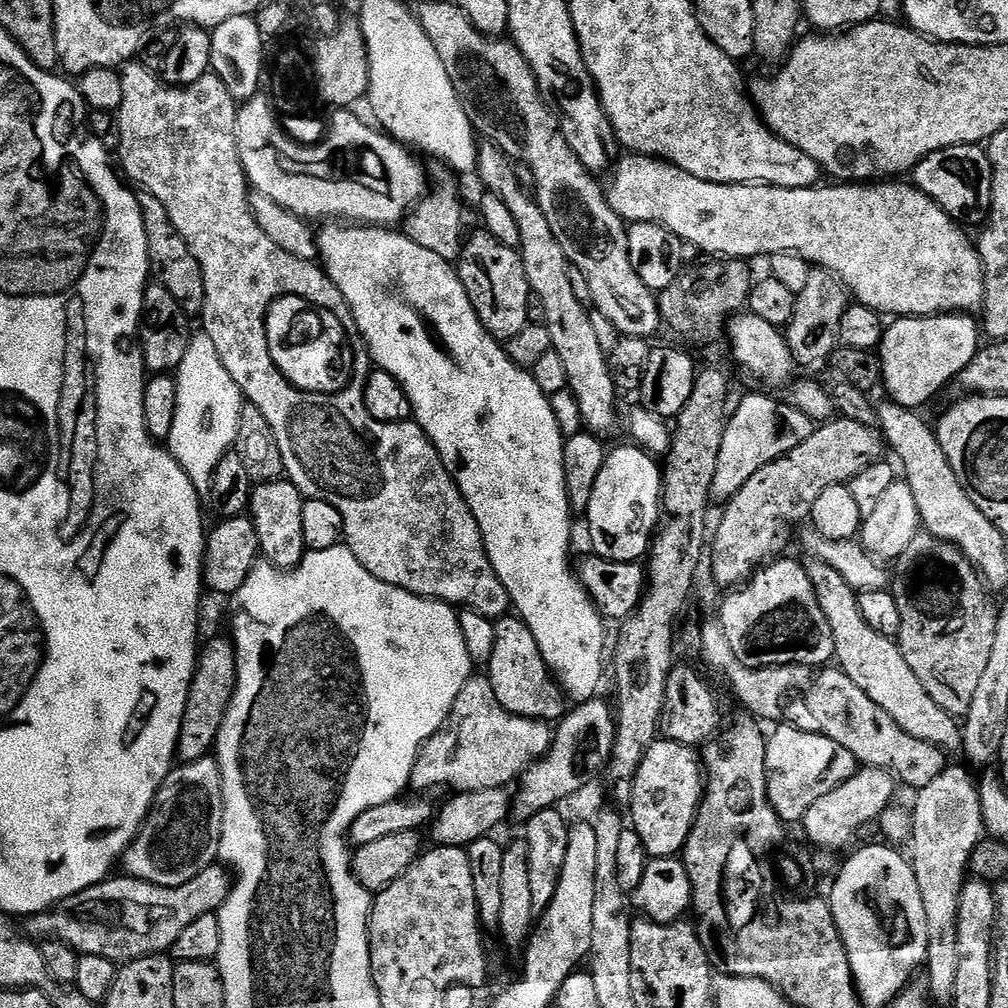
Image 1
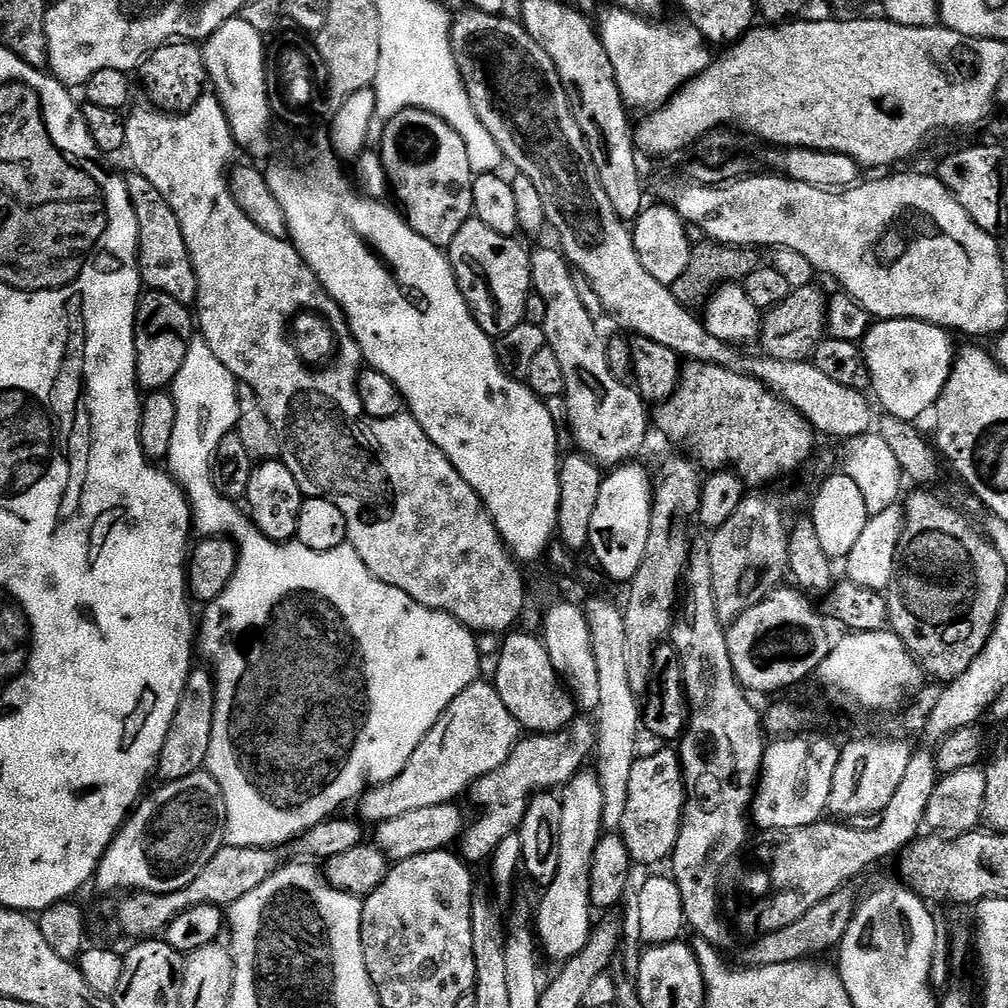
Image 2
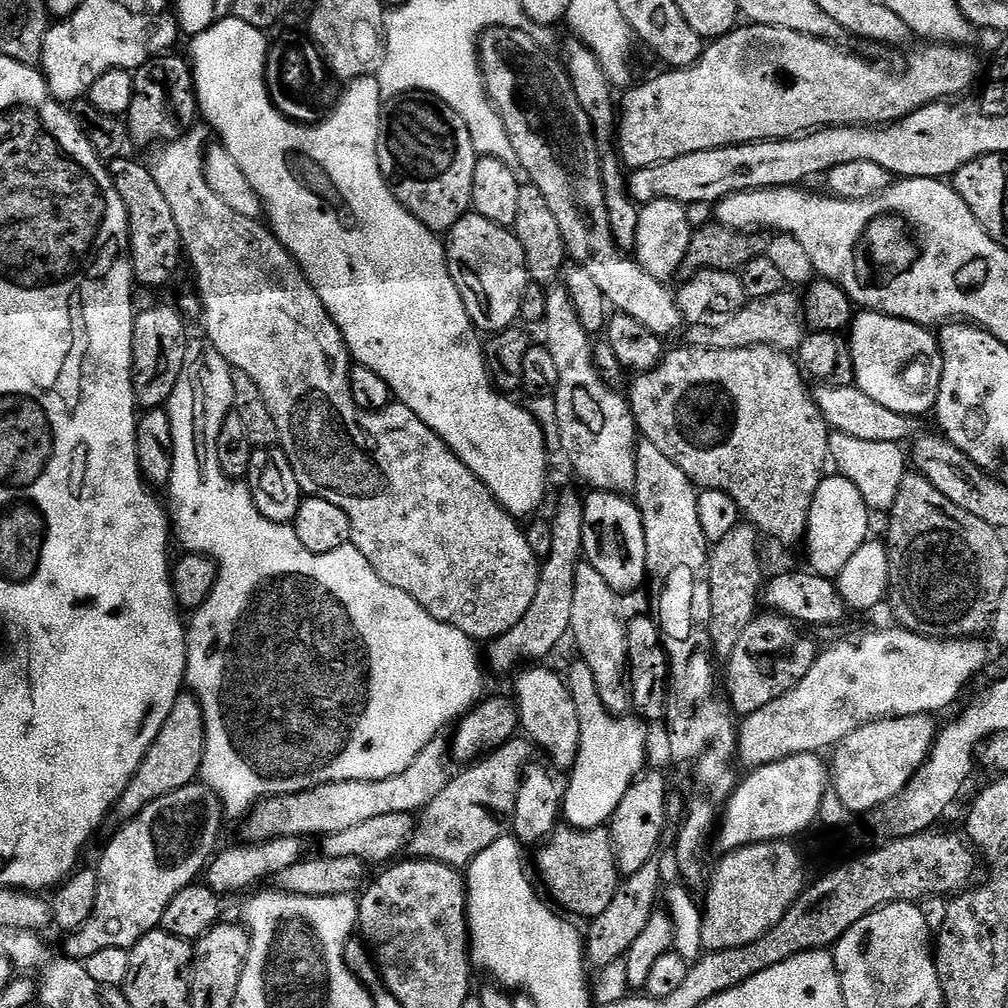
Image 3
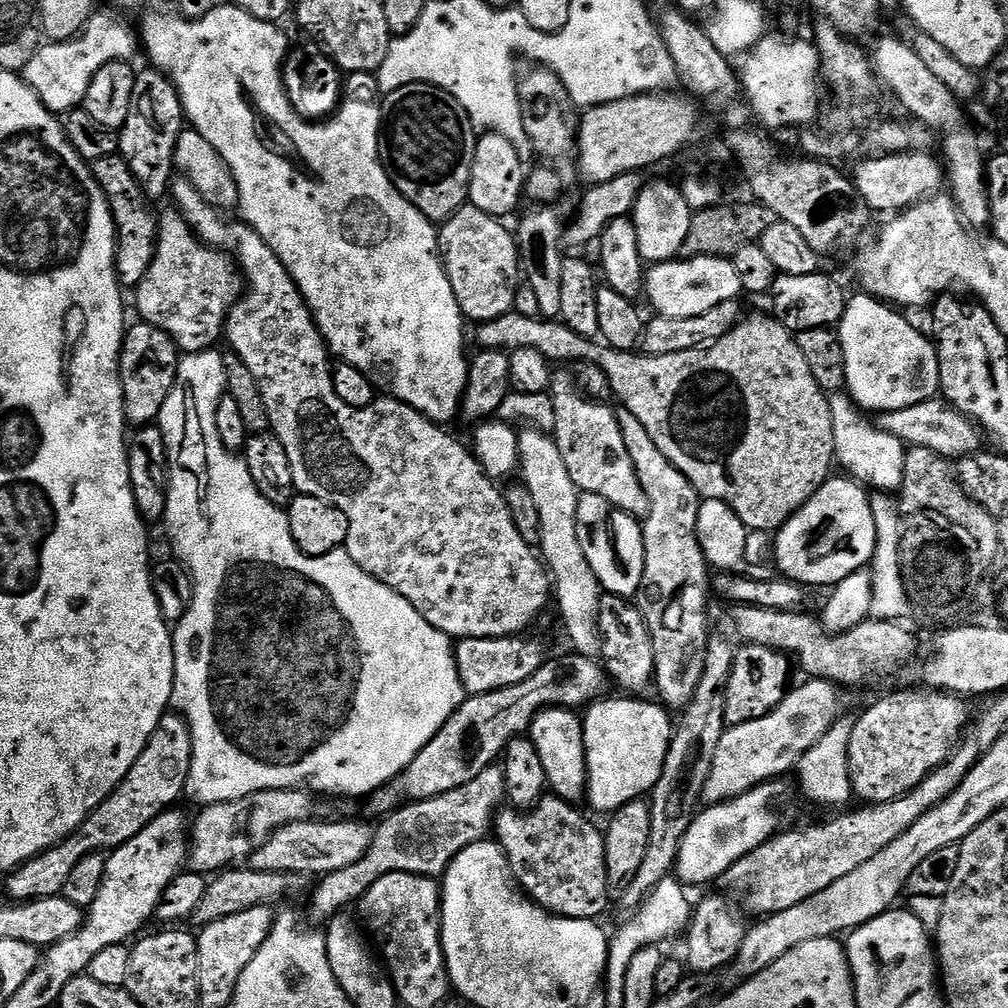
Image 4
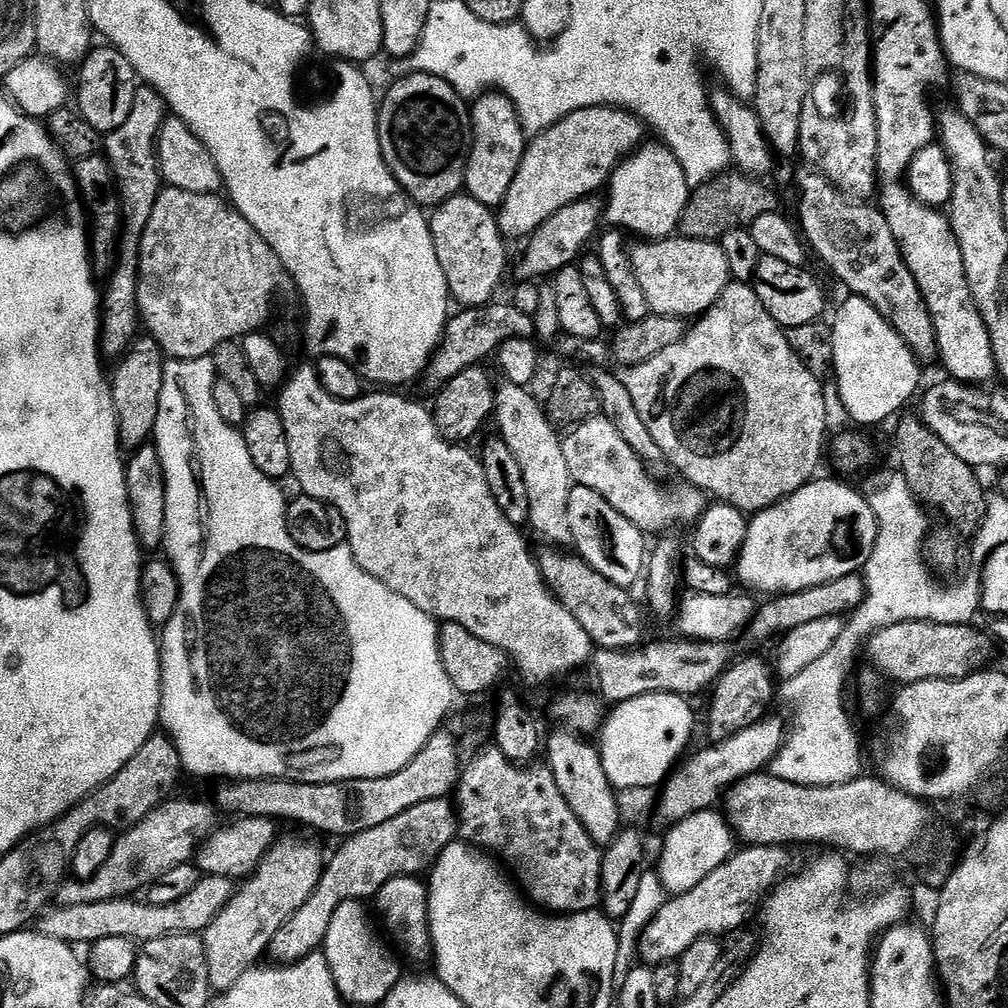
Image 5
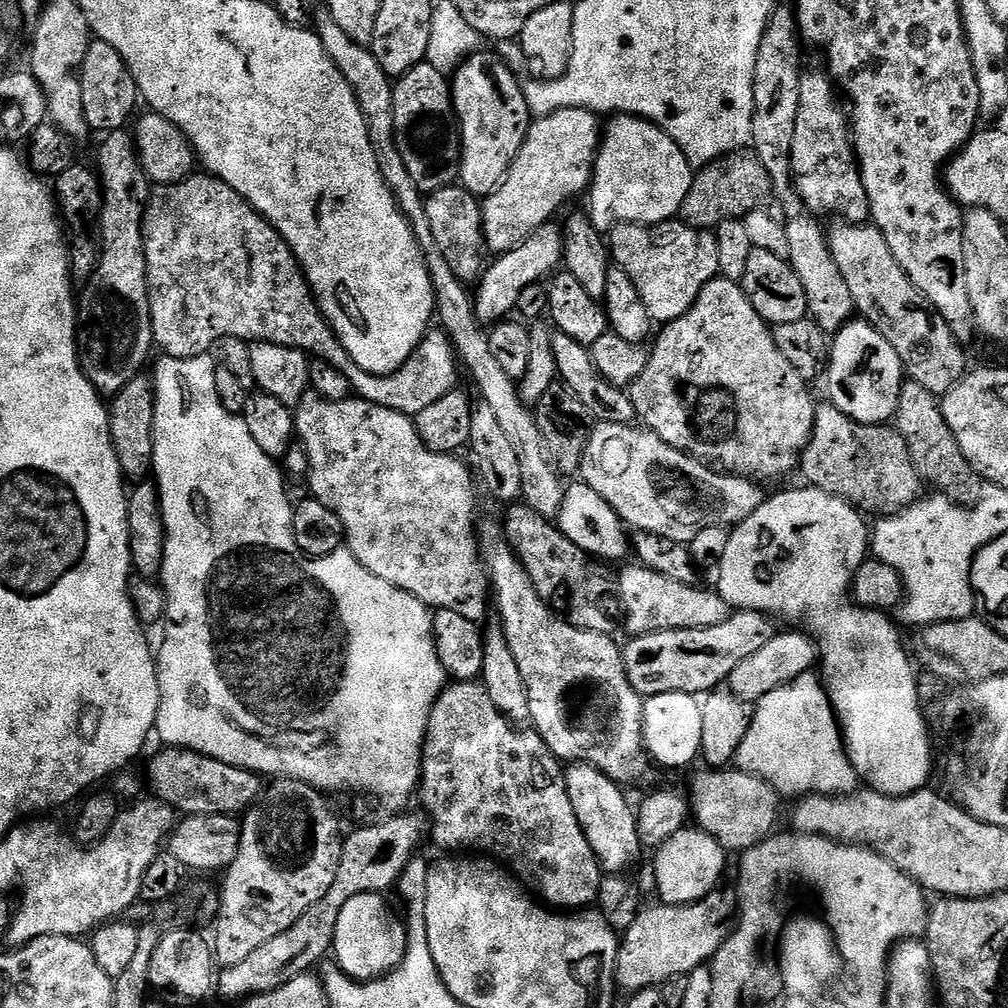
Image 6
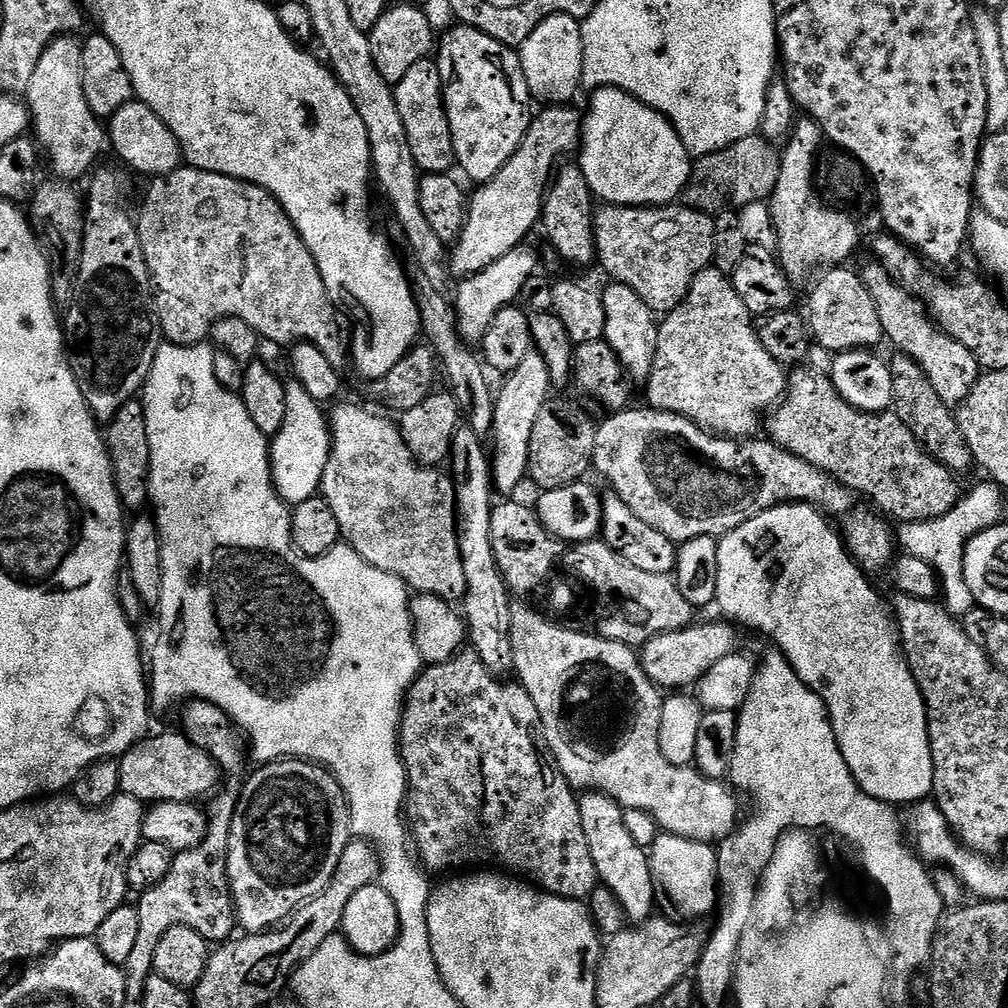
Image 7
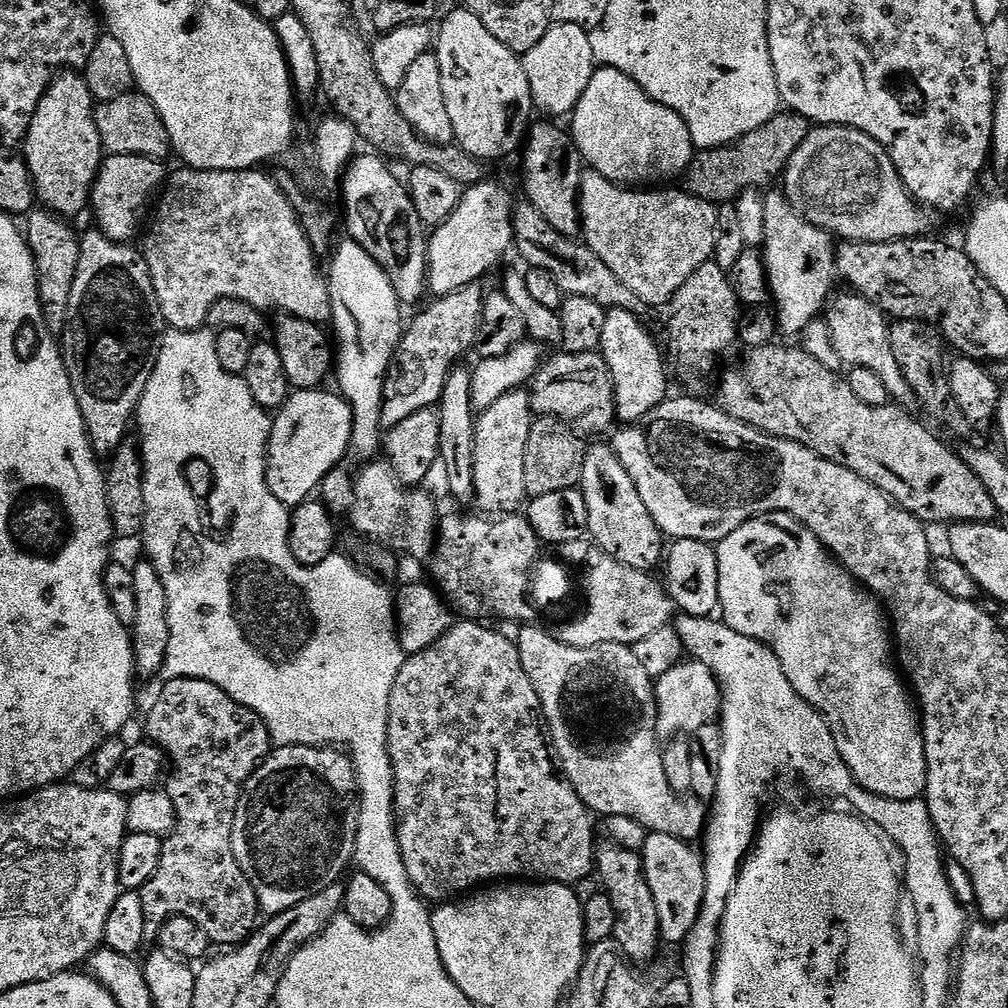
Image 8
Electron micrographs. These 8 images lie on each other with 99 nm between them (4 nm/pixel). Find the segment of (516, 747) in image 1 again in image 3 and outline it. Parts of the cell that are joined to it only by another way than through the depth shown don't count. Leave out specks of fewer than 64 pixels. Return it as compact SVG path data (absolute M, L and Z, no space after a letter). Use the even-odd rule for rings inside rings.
M437 738L431 740L428 745L402 770L402 774L394 774L390 778L381 780L355 780L354 782L338 782L337 784L319 784L305 792L295 792L289 796L271 796L268 800L262 800L255 808L247 813L248 836L247 843L264 844L268 840L277 840L283 836L317 836L323 838L330 834L342 834L342 830L351 830L353 826L359 826L362 822L370 822L370 818L383 818L385 814L413 814L419 813L448 784L450 779L450 744L447 739Z

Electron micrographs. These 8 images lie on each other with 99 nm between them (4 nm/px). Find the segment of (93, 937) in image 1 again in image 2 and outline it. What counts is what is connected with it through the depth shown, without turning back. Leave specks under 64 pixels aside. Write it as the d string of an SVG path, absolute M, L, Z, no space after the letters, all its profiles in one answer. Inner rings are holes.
M222 847L210 862L206 862L206 870L177 892L167 892L166 894L154 894L153 892L129 891L127 895L116 904L116 909L112 912L112 920L128 936L133 936L133 941L139 942L149 938L156 938L163 933L182 910L190 910L190 906L202 906L203 904L219 904L221 906L231 906L238 902L238 898L246 898L250 890L255 890L257 886L262 886L273 877L280 860L276 857L275 851L266 848L230 848Z

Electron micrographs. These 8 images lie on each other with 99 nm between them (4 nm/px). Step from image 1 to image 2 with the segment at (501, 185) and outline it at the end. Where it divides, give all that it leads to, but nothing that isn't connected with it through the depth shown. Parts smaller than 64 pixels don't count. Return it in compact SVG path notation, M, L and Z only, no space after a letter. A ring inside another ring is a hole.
M552 248L531 249L530 274L533 293L546 302L544 343L554 350L562 366L566 427L572 432L579 451L599 464L601 469L615 470L635 461L636 455L643 450L648 440L648 428L650 432L650 412L635 387L614 378L608 361L608 340L600 337L597 317L586 311L590 304L579 296L574 286L572 265L563 252Z

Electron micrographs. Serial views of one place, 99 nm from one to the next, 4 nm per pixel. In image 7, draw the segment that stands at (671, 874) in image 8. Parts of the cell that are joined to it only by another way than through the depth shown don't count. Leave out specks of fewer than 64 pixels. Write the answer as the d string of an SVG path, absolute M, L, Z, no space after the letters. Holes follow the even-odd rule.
M671 834L657 836L650 849L652 879L657 889L668 895L668 900L684 916L708 916L717 911L720 891L719 858L710 844L678 838Z

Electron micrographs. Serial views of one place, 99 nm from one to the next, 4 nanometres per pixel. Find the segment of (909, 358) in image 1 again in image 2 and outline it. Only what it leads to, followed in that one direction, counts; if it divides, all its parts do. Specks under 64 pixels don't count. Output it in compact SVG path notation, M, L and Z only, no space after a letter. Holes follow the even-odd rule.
M877 319L873 323L863 338L862 347L872 379L871 391L876 392L875 403L880 403L887 415L916 422L923 412L931 413L935 409L958 351L951 338L945 329L924 320Z

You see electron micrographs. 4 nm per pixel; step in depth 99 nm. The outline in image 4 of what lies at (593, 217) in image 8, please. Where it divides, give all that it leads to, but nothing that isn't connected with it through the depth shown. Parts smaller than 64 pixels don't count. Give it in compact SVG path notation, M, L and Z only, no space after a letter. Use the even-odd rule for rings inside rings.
M693 256L667 260L661 264L651 265L644 277L646 300L652 303L652 312L666 318L698 318L706 314L706 310L714 310L722 306L722 302L730 302L741 295L742 289L738 282L738 273L734 271L731 259L722 256Z

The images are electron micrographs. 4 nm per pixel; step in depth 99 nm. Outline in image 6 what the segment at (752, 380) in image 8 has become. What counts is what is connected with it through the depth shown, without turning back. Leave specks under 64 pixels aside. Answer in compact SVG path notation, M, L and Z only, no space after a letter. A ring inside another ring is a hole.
M824 402L816 409L814 426L808 439L808 445L800 456L799 475L804 475L809 485L821 488L826 494L834 494L861 513L873 512L873 517L892 516L909 508L922 496L920 472L910 458L910 450L895 427L883 424L863 424L838 410L830 402Z

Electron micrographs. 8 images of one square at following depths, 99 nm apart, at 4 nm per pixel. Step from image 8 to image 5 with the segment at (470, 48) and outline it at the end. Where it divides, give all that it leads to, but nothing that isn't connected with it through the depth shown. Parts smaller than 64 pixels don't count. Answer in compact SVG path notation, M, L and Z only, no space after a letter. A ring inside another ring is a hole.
M492 90L483 96L475 97L470 111L472 113L472 149L468 155L468 169L464 175L464 188L467 195L472 196L478 202L489 206L498 206L506 198L506 194L514 182L514 174L518 174L518 166L522 162L526 147L526 133L520 124L516 107L507 96L499 91Z

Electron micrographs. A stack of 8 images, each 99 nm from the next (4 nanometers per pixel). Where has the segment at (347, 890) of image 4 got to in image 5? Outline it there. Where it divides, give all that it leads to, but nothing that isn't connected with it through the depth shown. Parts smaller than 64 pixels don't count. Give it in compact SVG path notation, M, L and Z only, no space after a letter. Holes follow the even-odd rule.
M451 799L431 800L430 802L418 802L418 806L410 806L406 814L398 814L398 818L390 818L390 822L382 822L382 826L374 826L374 830L366 830L357 836L347 837L344 844L327 861L324 869L324 876L318 882L314 894L302 902L302 906L288 919L274 934L270 942L267 955L273 956L277 965L297 964L302 958L306 958L312 952L318 952L323 949L326 930L330 930L330 922L334 919L334 910L342 906L342 902L347 900L359 900L368 902L375 897L376 893L386 886L396 876L415 876L427 873L436 859L450 846L458 836L458 813Z

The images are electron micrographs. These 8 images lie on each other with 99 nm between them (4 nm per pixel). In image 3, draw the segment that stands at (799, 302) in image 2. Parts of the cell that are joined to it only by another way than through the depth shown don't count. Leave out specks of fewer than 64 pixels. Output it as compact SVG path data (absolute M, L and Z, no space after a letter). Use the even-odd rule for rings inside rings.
M785 290L778 294L770 294L770 298L761 300L748 300L743 308L739 308L732 316L717 319L715 322L696 322L691 325L688 332L687 343L694 348L717 348L718 350L738 350L739 348L749 348L765 344L771 348L777 348L779 352L789 354L795 353L799 349L806 335L806 321L802 300L799 295L795 296L795 291Z

